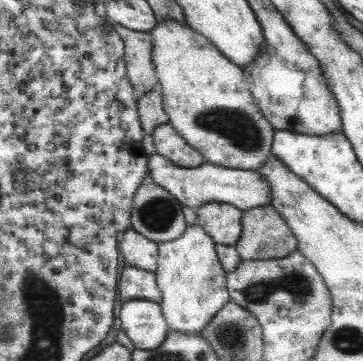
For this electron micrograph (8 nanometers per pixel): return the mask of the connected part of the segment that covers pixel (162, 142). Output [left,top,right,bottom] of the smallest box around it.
[152,124,207,168]

